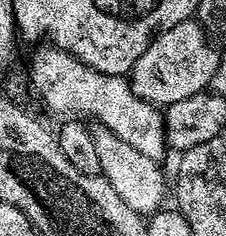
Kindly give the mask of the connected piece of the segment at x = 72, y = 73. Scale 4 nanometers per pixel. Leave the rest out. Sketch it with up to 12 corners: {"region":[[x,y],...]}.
{"region":[[65,49],[32,57],[30,89],[59,119],[97,117],[159,162],[161,110],[127,76]]}

